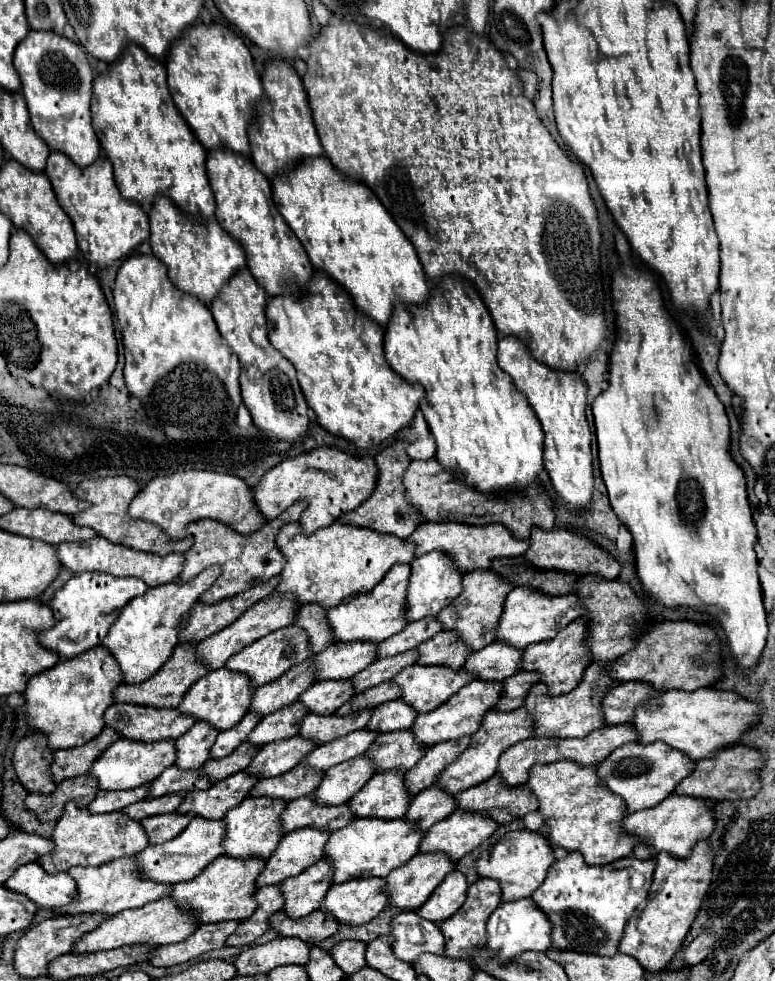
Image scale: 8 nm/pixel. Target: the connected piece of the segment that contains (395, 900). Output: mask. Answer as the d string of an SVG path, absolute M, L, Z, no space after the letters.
M416 854L386 876L388 904L400 910L418 910L452 870L454 862L442 854Z

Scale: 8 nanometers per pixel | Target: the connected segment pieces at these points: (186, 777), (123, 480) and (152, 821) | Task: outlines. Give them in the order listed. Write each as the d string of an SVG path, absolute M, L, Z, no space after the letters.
M176 766L166 768L158 778L150 782L148 798L160 798L166 794L180 794L180 792L196 792L210 788L210 780L206 780L202 770L178 770Z
M110 476L110 478L98 478L98 480L84 480L78 484L78 488L74 490L74 496L80 500L88 500L90 508L72 516L76 526L88 526L92 530L96 530L98 536L106 538L112 544L122 544L126 548L132 550L140 550L140 552L148 552L148 554L156 554L156 556L168 556L174 552L184 554L192 540L178 540L172 542L168 540L154 524L144 522L144 520L132 520L128 516L128 504L132 502L132 498L138 492L138 484L128 478L128 476Z
M162 814L162 816L150 816L146 820L142 820L142 828L146 830L148 834L148 840L150 844L162 844L162 842L168 842L170 838L178 836L186 824L190 824L192 816L188 814Z

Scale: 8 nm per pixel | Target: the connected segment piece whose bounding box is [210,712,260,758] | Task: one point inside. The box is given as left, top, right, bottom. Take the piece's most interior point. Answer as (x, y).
(229, 739)

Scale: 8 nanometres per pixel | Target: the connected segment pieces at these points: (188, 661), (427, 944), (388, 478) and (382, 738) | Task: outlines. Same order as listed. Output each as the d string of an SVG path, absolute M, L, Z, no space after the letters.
M182 644L178 648L174 648L172 656L162 664L162 668L148 680L134 684L134 686L126 686L120 684L114 690L114 702L126 702L126 704L136 704L136 706L152 706L152 708L176 708L182 700L182 696L186 694L186 690L200 680L206 674L206 666L198 664L194 658L194 646L192 644Z
M416 912L396 914L390 926L394 956L404 962L414 962L422 952L444 952L444 936L440 928L430 920L422 920Z
M396 442L388 448L384 448L376 458L376 468L378 468L378 480L376 480L376 488L372 492L372 496L360 504L356 510L342 514L338 518L340 524L346 526L358 526L358 528L370 528L374 532L380 534L392 534L398 538L408 538L416 526L422 522L420 514L404 500L404 486L402 486L402 474L410 464L410 458L406 454L406 442Z
M410 730L380 734L374 744L364 752L364 758L374 764L376 772L410 770L420 758L424 748L412 738Z

